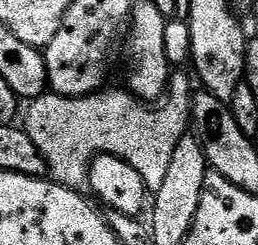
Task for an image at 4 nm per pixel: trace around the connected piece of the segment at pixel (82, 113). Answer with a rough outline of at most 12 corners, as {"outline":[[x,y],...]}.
{"outline":[[189,78],[156,108],[124,89],[46,92],[23,126],[52,181],[84,187],[100,154],[146,191],[191,118]]}

